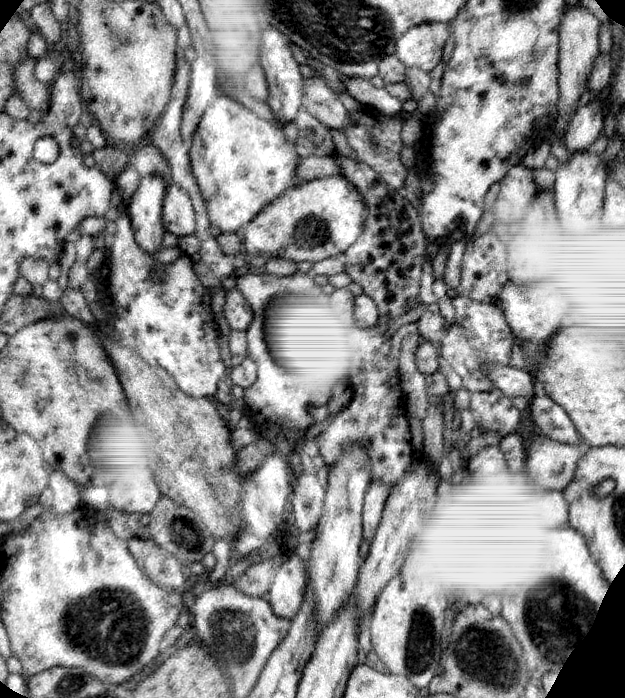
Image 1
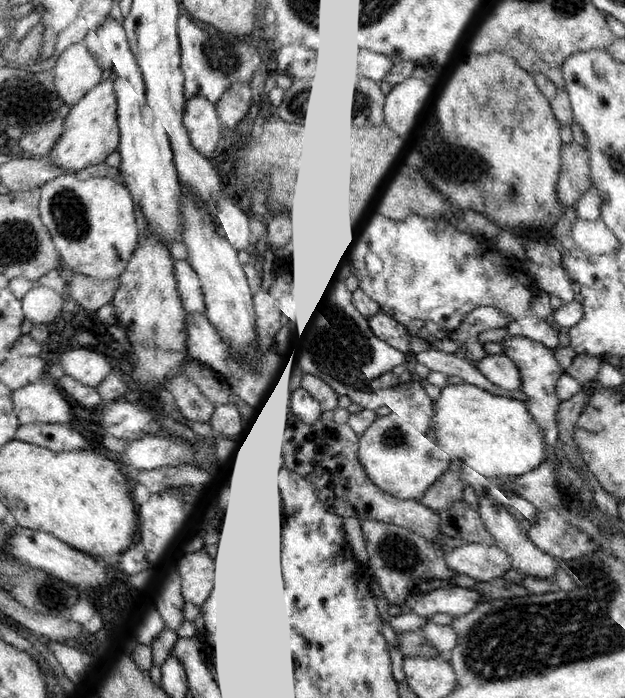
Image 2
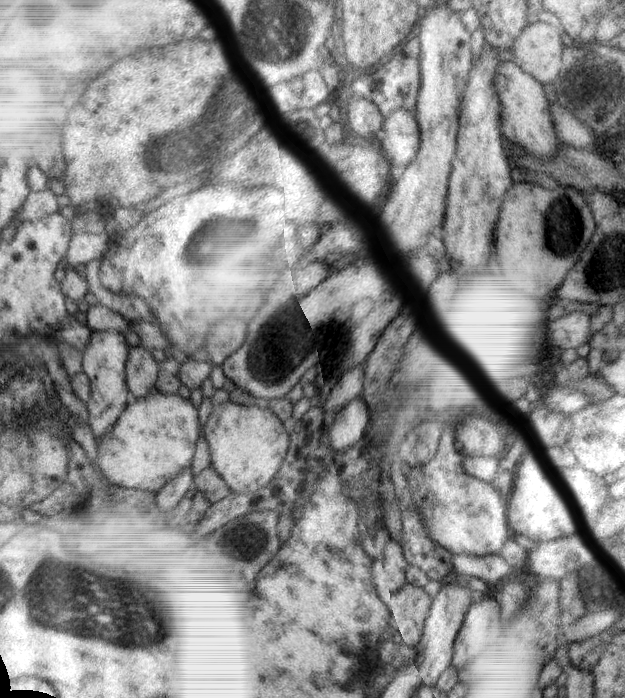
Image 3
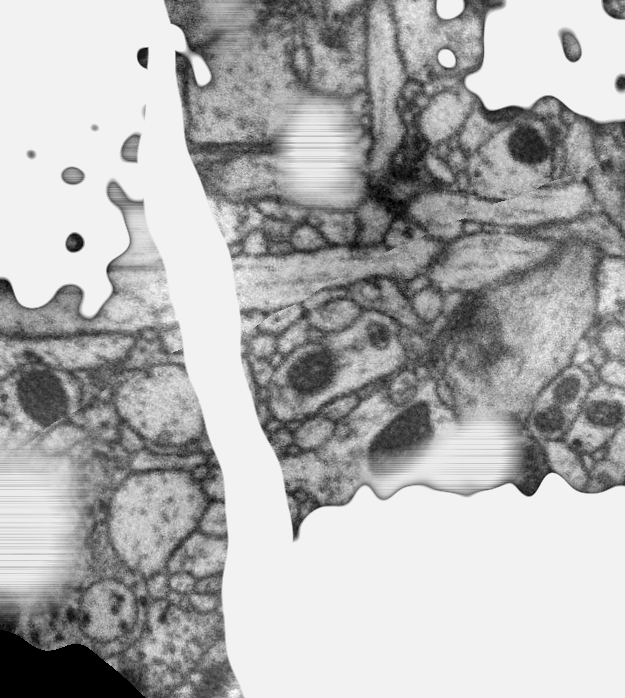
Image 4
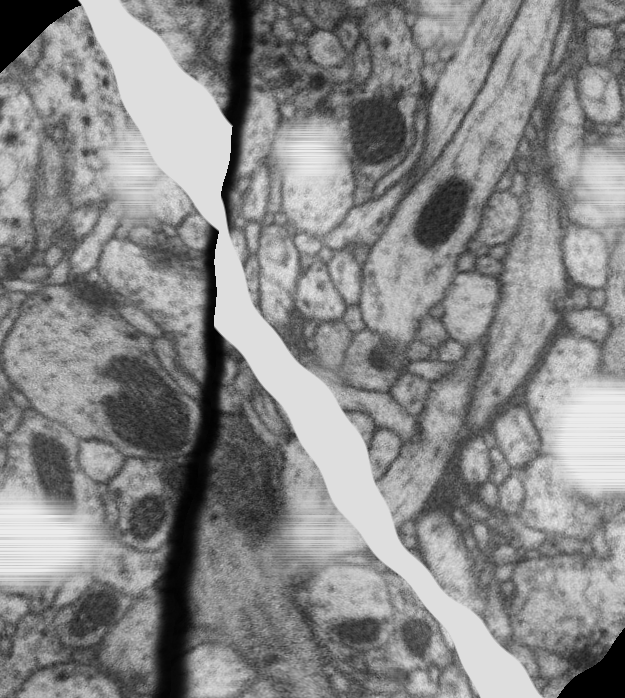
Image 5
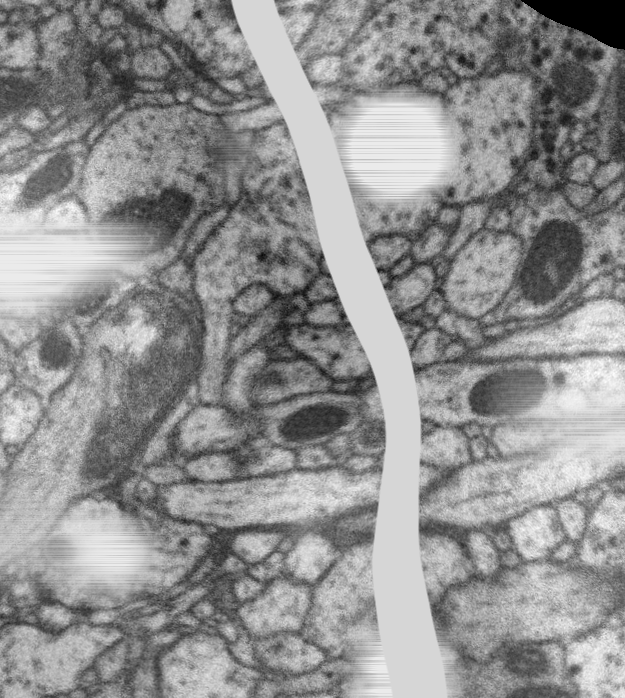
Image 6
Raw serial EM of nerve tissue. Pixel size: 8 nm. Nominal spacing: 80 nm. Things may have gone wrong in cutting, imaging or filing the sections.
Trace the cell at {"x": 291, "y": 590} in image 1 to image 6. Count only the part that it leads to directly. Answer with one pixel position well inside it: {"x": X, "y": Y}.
{"x": 20, "y": 411}

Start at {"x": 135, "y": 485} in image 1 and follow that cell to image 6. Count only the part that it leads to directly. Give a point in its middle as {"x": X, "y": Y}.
{"x": 68, "y": 215}

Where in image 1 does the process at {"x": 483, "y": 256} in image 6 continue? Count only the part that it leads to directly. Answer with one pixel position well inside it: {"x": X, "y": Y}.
{"x": 318, "y": 219}

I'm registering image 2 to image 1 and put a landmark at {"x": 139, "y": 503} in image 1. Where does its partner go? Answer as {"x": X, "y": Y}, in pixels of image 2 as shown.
{"x": 395, "y": 97}

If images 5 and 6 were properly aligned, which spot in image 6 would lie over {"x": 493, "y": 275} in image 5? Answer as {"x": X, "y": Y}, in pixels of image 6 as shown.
{"x": 474, "y": 461}

